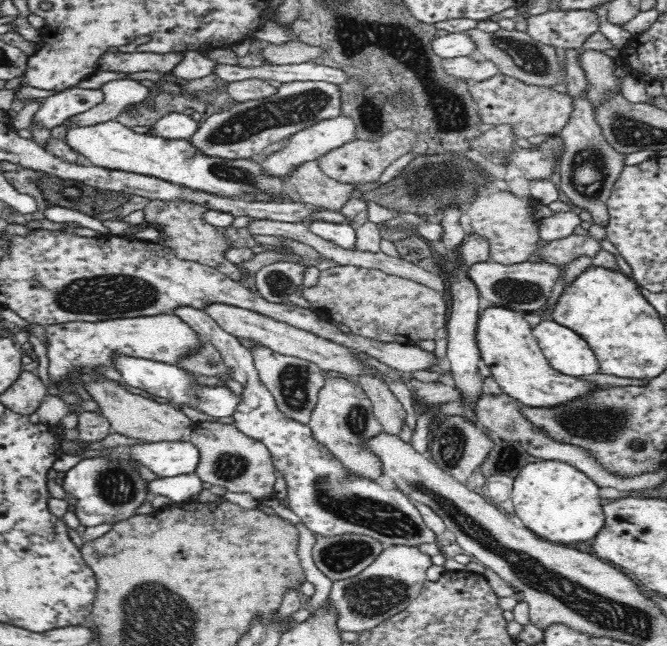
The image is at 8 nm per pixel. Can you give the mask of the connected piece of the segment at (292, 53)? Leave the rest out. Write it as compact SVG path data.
M298 40L290 41L285 44L269 43L258 57L262 56L262 62L265 59L269 60L271 64L300 64L308 62L319 57L323 53L321 48L304 44Z

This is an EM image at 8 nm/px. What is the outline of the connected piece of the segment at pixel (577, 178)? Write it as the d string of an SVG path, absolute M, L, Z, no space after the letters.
M565 49L565 82L567 94L571 96L573 109L570 113L568 124L559 130L558 135L563 142L559 169L561 174L560 186L562 192L570 198L570 202L578 208L588 211L593 222L605 226L609 221L607 200L611 194L616 180L620 178L620 172L624 170L626 155L616 151L604 137L601 126L595 118L595 110L590 99L586 97L588 81L584 75L584 69L580 65L578 56L582 50Z

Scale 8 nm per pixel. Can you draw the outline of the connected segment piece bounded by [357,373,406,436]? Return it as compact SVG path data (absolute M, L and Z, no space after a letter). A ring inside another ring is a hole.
M364 373L357 377L358 386L361 387L368 399L372 402L373 413L382 425L383 431L398 435L406 417L406 411L390 391L387 384L376 377L374 373Z

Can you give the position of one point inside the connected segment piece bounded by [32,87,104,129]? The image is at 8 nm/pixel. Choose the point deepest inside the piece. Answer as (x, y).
(56, 109)

